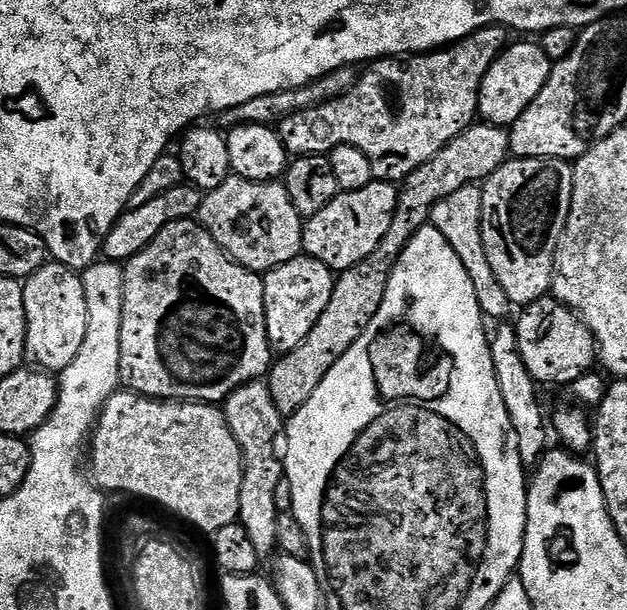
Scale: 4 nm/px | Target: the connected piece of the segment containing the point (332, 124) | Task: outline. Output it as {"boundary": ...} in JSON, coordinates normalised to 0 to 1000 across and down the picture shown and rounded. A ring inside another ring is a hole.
{"boundary":[[[775,44],[761,48],[748,61],[730,64],[697,84],[684,84],[654,93],[612,93],[596,98],[574,121],[573,131],[544,159],[515,169],[509,175],[496,175],[491,182],[475,182],[443,203],[445,223],[466,256],[522,254],[533,241],[563,238],[563,244],[576,244],[582,257],[595,270],[600,295],[612,300],[635,302],[649,293],[665,275],[678,270],[684,257],[703,251],[722,225],[729,225],[764,189],[764,148],[774,120],[812,75],[810,46]]]}

